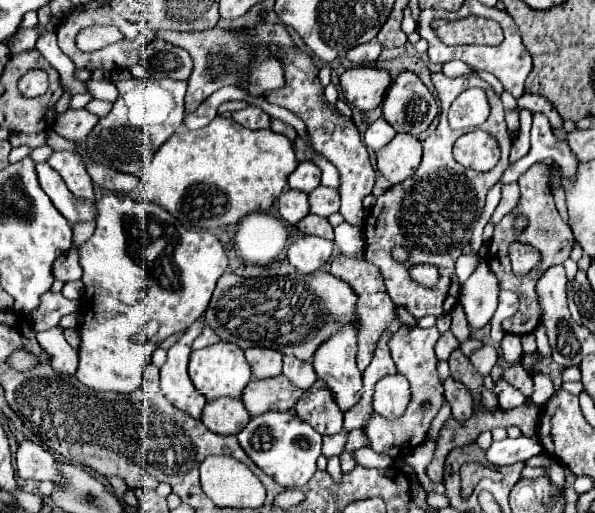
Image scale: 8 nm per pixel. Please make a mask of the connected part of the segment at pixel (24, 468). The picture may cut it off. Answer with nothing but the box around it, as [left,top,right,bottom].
[16,439,56,481]

